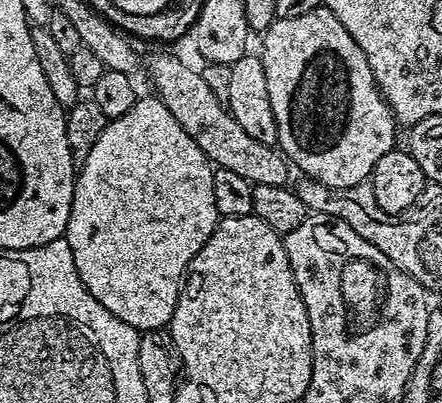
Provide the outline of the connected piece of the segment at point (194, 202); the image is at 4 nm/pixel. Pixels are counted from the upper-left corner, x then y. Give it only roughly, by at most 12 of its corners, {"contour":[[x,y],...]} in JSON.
{"contour":[[155,95],[98,134],[66,239],[90,294],[167,329],[220,220]]}

